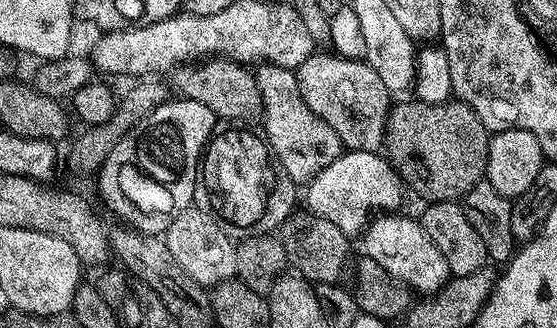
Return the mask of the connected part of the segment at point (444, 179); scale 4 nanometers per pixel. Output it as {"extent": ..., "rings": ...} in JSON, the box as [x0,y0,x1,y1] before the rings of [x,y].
{"extent":[383,99,489,202],"rings":[[[408,99],[397,100],[388,111],[383,152],[405,186],[425,197],[425,202],[459,202],[470,187],[485,180],[489,130],[484,128],[474,110],[459,99],[449,99],[440,105],[404,100]]]}

